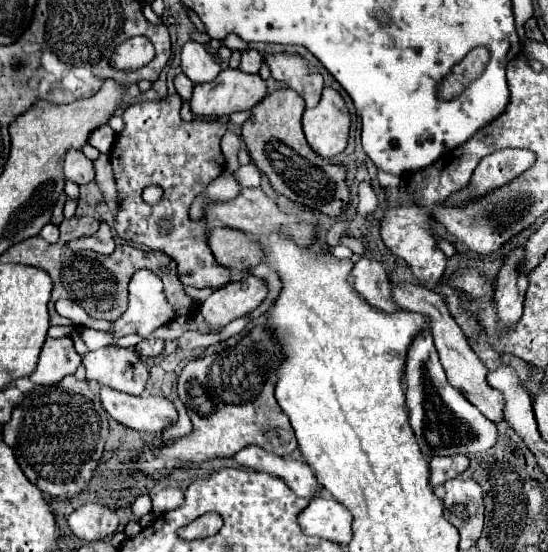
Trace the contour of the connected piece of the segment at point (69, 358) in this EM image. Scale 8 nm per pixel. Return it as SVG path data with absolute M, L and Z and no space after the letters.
M48 337L38 359L38 367L30 375L30 379L38 385L58 383L66 375L74 373L80 363L82 357L74 351L74 343L70 337L62 337L62 339Z

